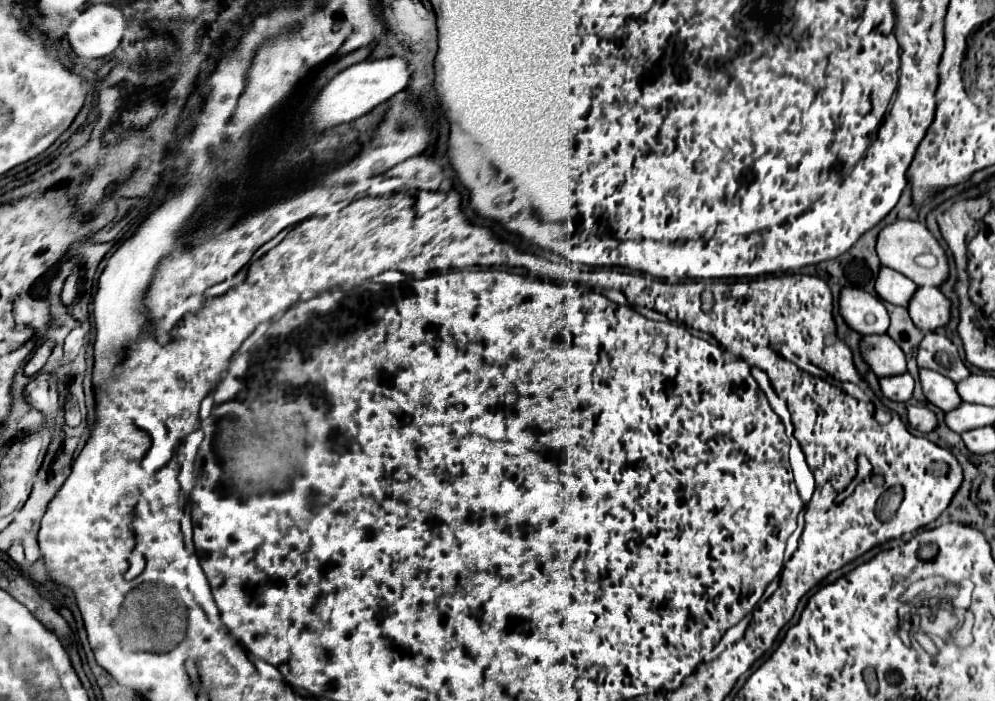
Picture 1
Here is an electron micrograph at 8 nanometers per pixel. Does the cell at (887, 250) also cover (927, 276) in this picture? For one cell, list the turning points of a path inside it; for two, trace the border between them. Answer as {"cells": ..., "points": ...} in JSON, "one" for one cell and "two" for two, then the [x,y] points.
{"cells":"one","points":[[907,270]]}

